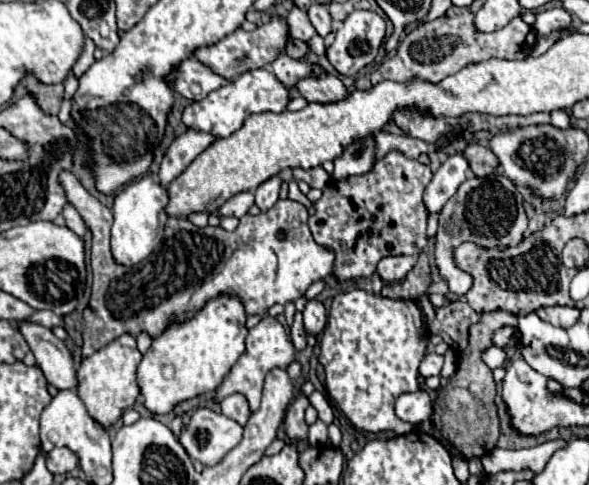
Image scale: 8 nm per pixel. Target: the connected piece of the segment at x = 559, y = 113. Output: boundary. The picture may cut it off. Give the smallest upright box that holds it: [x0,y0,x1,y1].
[551,110,571,130]

